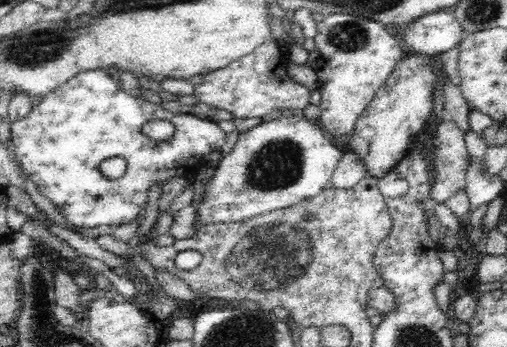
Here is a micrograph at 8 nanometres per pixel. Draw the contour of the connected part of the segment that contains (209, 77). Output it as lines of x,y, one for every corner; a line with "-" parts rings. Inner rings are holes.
270,34
262,44
256,45
239,59
233,60
228,67
204,75
201,83
194,85
197,102
228,110
234,118
260,118
278,110
308,108
313,90
288,76
288,53
289,50
285,51
284,44

